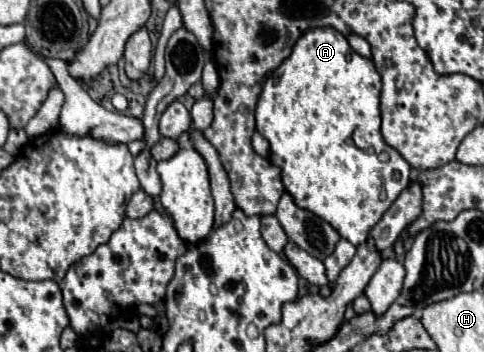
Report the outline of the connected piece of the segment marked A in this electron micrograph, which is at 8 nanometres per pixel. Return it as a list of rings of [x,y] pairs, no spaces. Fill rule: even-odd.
[[[325,27],[323,31],[305,31],[297,39],[291,55],[265,81],[255,108],[256,130],[271,143],[269,159],[281,169],[283,185],[295,203],[325,219],[355,247],[367,241],[369,229],[409,185],[411,165],[381,135],[379,97],[381,75],[373,61],[355,53],[343,33]],[[383,151],[391,155],[387,163],[375,159]]]

